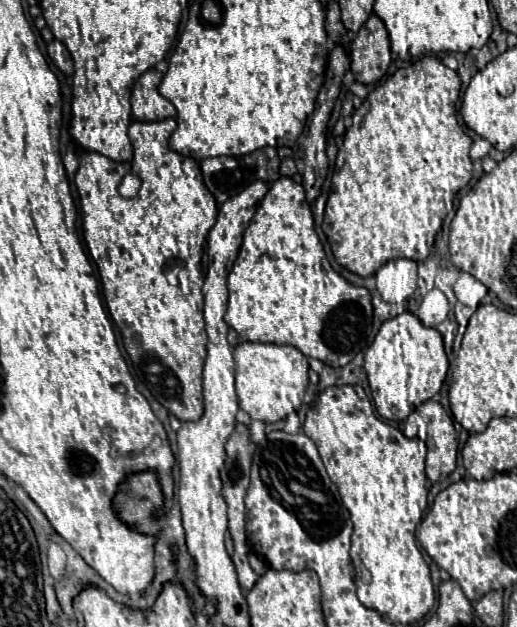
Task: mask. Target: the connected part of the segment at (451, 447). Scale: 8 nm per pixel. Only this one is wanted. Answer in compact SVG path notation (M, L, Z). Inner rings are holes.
M427 400L423 402L423 406L419 406L419 410L415 410L403 426L403 434L407 438L419 438L427 444L426 456L426 476L437 484L439 480L445 480L453 470L455 470L455 462L457 462L457 432L453 428L451 418L447 416L447 412L443 410L443 406L435 400Z

